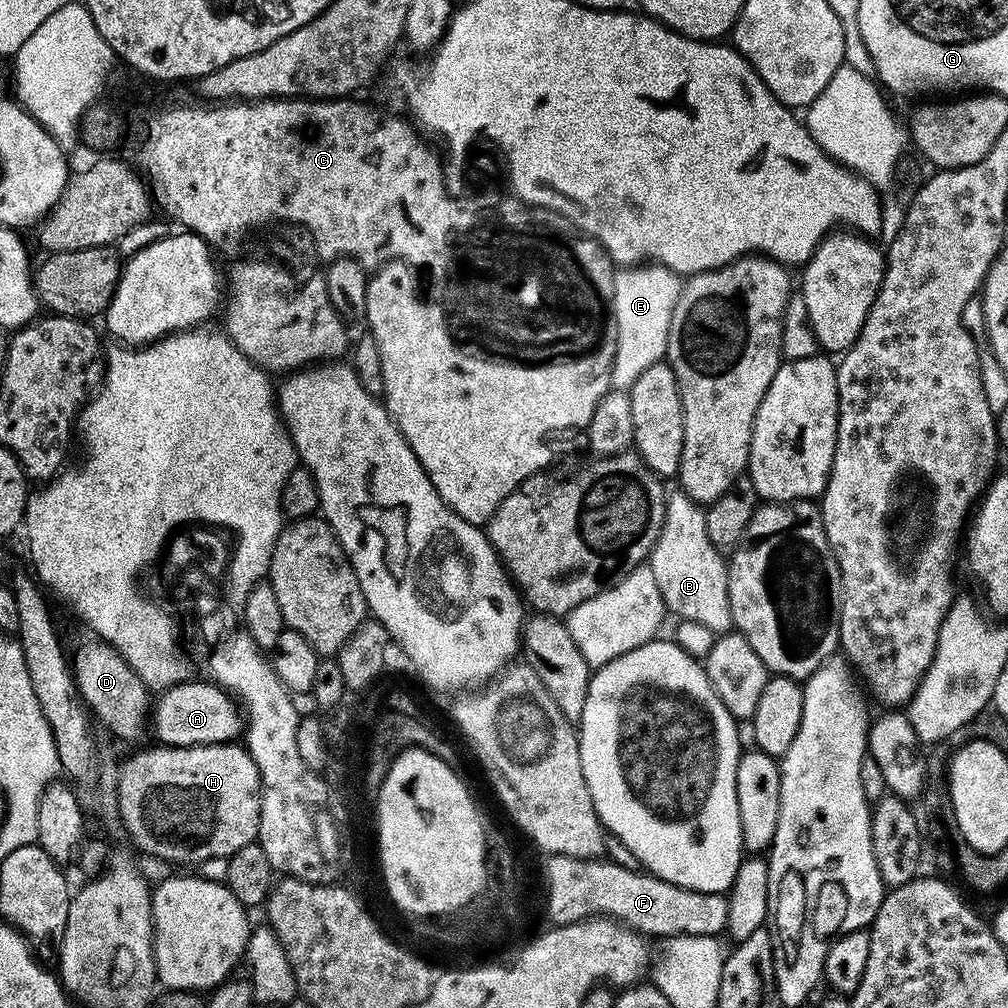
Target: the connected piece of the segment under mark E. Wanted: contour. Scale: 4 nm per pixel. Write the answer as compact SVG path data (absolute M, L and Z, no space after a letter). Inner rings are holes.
M645 262L639 266L624 266L619 269L614 278L614 294L610 298L612 304L611 319L618 330L616 357L612 371L612 388L616 390L631 389L632 384L646 370L646 366L654 366L665 359L668 351L668 331L674 306L680 297L682 280L677 273L671 272L664 264Z

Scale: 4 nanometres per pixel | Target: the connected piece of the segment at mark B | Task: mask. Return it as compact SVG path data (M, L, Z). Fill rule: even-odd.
M682 490L667 497L666 514L659 538L652 548L648 563L654 571L665 609L679 619L709 626L712 632L723 634L733 627L728 594L728 570L725 557L710 542L706 534L705 511Z

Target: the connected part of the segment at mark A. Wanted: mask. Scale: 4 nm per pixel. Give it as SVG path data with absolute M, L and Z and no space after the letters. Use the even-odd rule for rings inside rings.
M189 678L173 688L165 688L155 697L150 708L150 732L156 735L161 745L169 748L193 748L203 744L226 744L237 739L236 735L242 732L242 708L233 697L224 689L207 679L195 680Z

